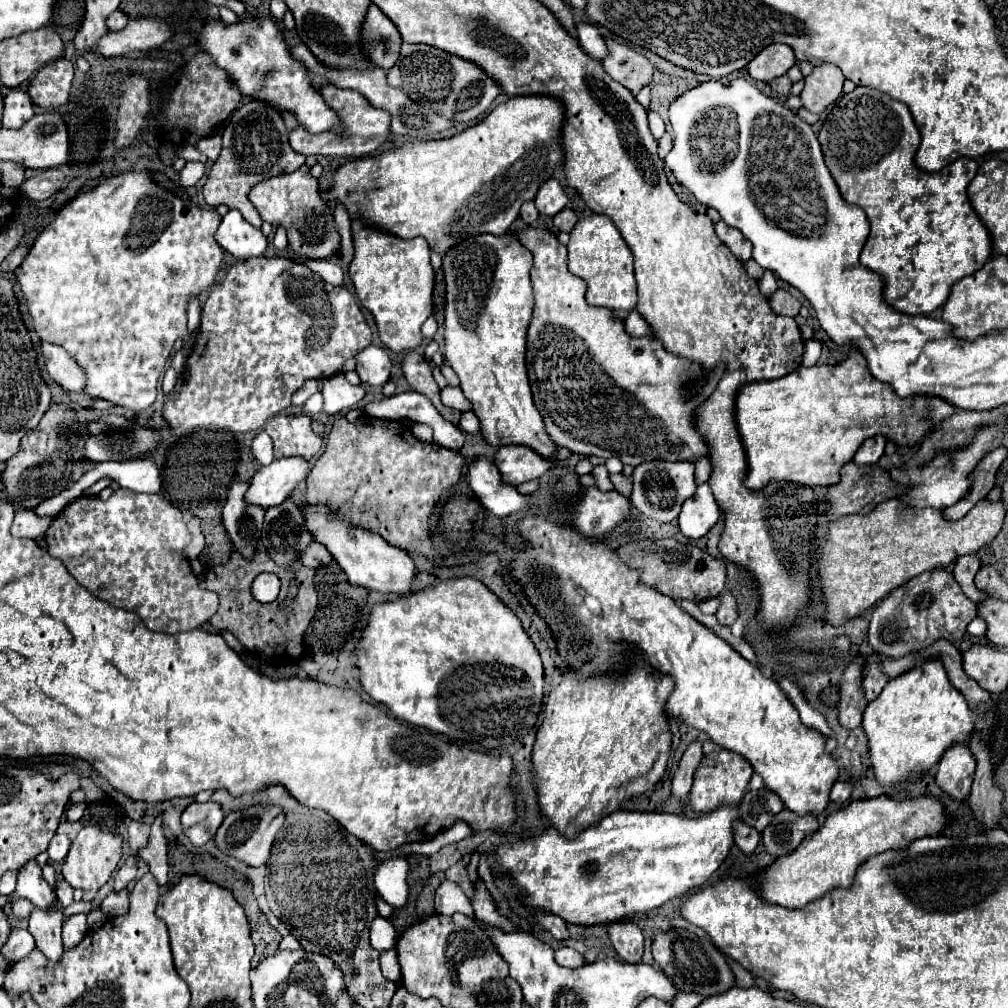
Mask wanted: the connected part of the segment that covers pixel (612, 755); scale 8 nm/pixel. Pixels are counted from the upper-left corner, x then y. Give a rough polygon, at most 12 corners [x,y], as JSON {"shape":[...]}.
{"shape":[[566,669],[532,753],[568,839],[666,769],[668,675]]}

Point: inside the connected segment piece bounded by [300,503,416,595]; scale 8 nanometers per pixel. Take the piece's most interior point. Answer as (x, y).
(368, 560)

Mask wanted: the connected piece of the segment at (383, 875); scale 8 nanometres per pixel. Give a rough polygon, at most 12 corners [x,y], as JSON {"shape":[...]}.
{"shape":[[405,858],[377,861],[374,886],[396,909],[408,903]]}

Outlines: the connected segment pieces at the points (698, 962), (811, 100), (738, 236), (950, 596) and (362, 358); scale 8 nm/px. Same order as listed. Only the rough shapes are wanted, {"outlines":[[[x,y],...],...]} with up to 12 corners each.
{"outlines":[[[686,929],[652,955],[678,991],[710,997],[736,983],[726,957]],[[818,65],[806,77],[802,105],[822,113],[842,97],[844,75]],[[724,221],[716,233],[724,245],[744,263],[752,257],[752,243],[738,229]],[[926,571],[882,599],[868,641],[904,657],[962,641],[978,615],[952,573]],[[384,347],[356,353],[364,385],[382,387],[392,363]]]}

